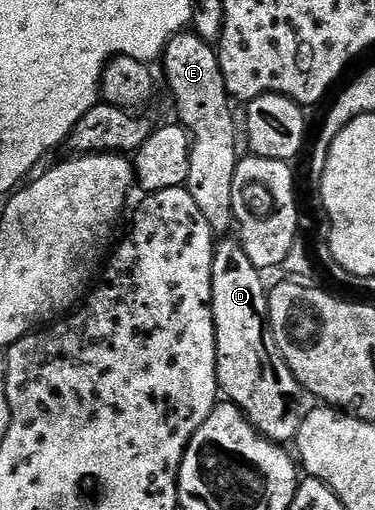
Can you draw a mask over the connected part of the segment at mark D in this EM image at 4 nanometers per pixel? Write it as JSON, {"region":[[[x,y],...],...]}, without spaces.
{"region":[[[227,235],[216,244],[211,268],[211,310],[215,328],[217,379],[222,396],[230,404],[236,405],[263,436],[276,443],[294,442],[301,431],[301,423],[305,423],[305,415],[309,415],[313,407],[313,398],[311,392],[293,375],[289,363],[285,363],[279,350],[269,343],[269,285],[263,282],[263,277],[261,270],[253,267],[249,255],[245,255],[242,241]]]}

